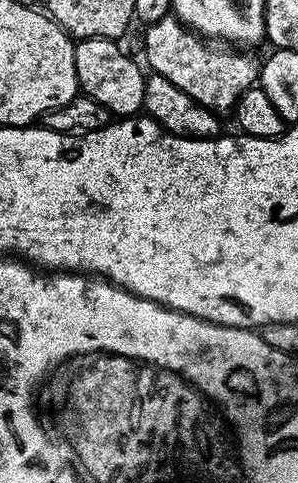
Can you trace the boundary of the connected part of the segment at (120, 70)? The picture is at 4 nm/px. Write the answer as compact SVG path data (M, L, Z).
M83 38L74 45L77 85L84 97L103 104L113 116L133 116L145 105L146 71L137 67L129 54L124 54L111 38Z

